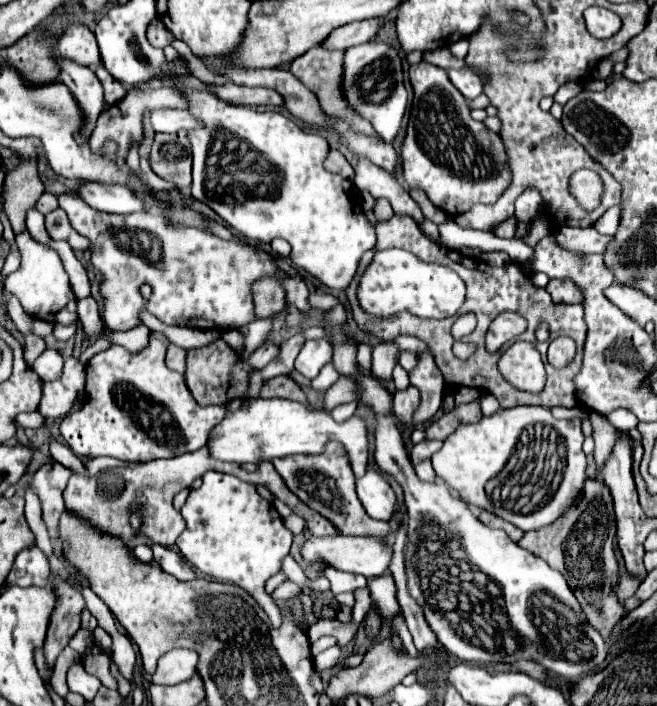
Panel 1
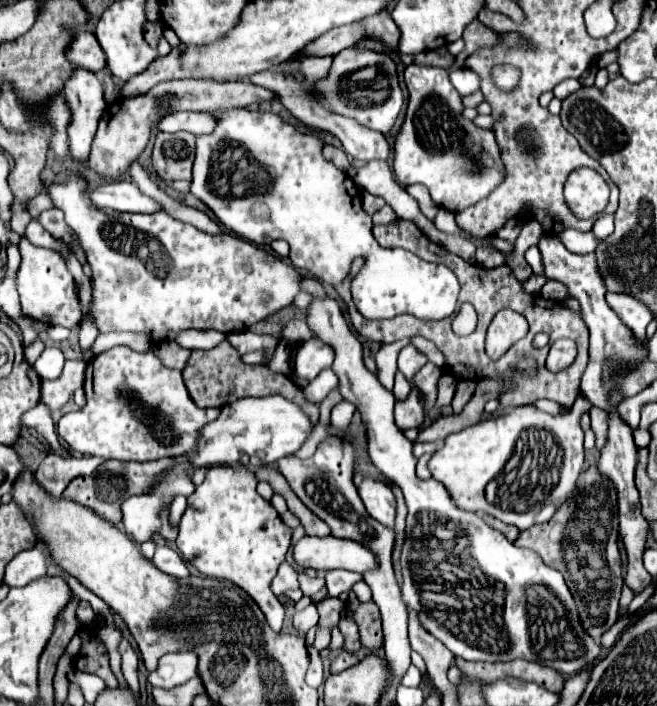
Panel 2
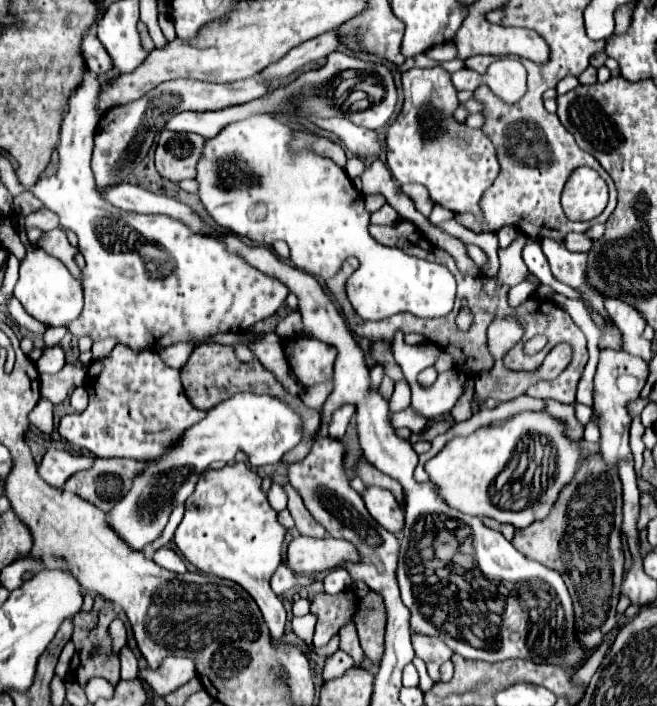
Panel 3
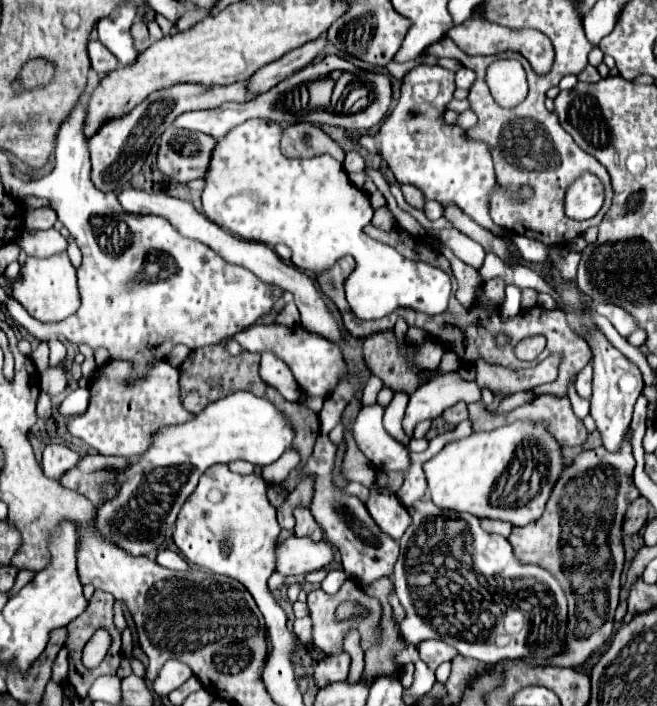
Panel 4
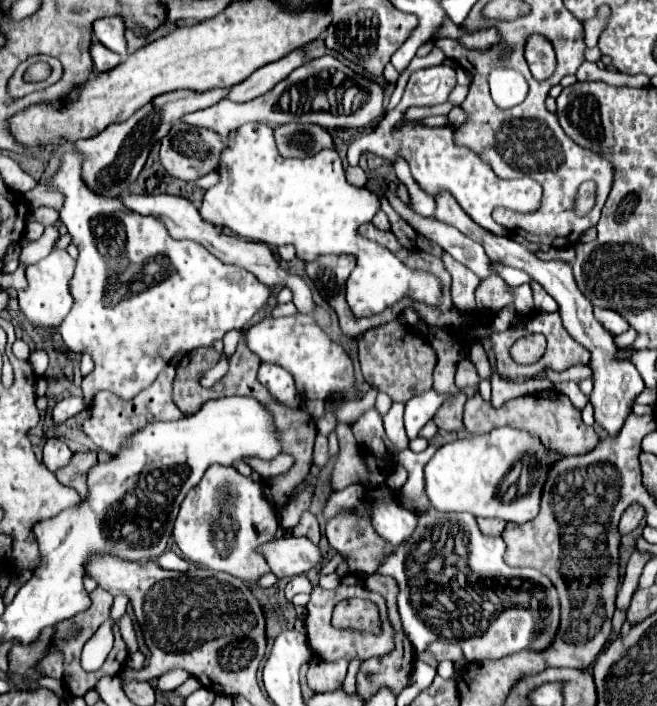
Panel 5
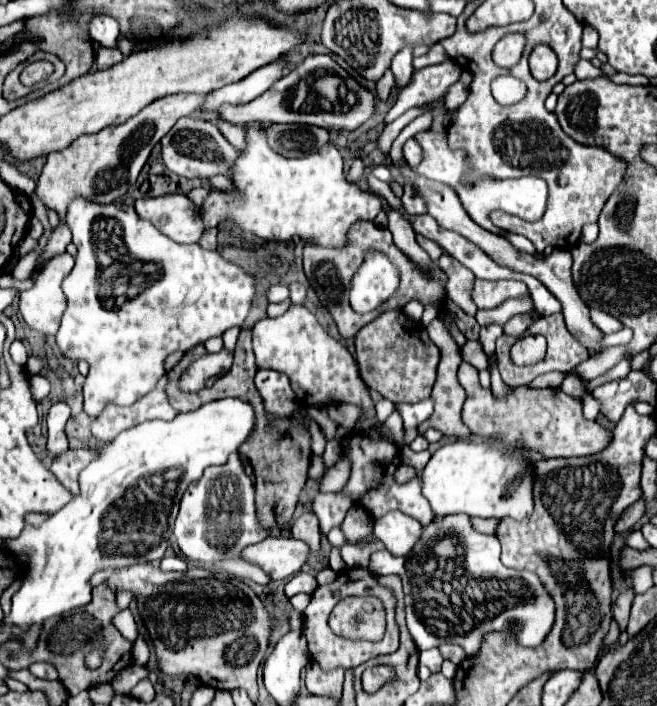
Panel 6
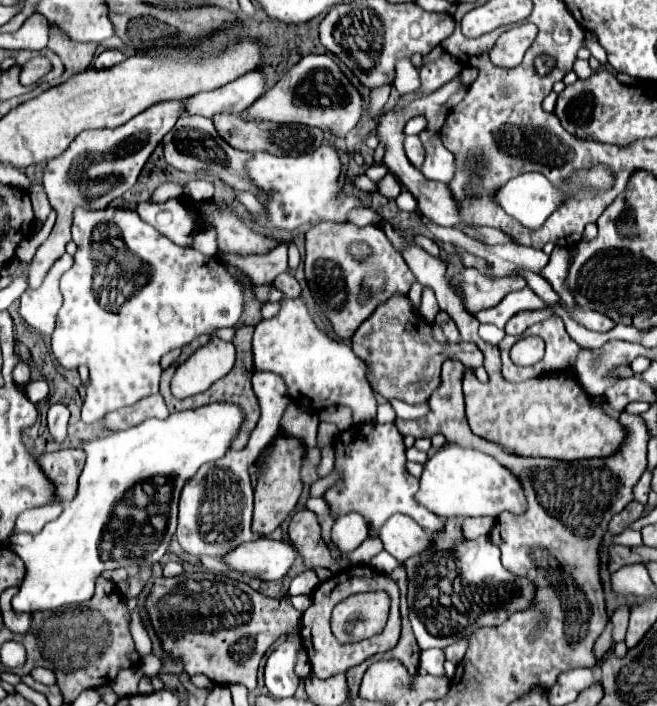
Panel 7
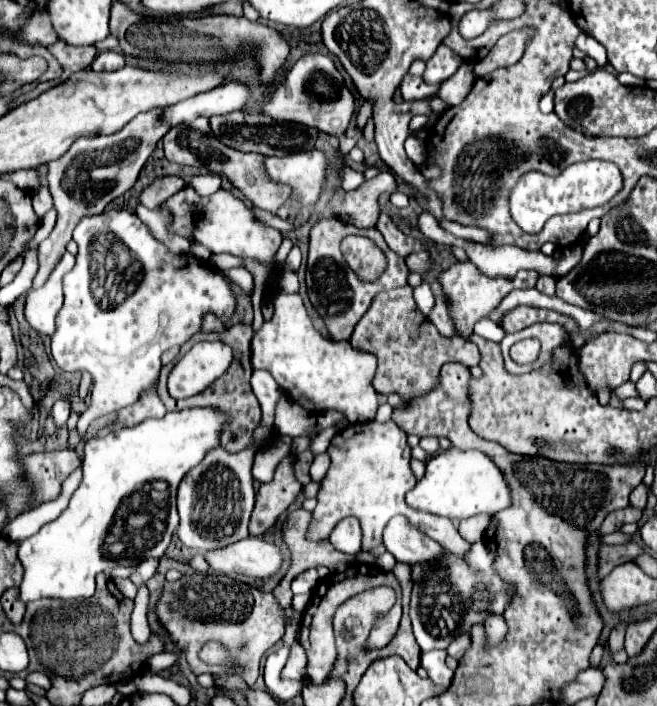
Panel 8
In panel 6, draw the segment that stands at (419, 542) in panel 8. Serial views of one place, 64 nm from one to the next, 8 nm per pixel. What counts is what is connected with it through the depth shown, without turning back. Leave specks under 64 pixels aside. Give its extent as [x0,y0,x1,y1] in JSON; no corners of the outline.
[374,510,422,556]

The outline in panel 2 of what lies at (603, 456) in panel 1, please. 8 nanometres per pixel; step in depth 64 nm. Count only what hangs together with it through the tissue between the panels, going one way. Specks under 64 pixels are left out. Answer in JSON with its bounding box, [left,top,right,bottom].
[590,408,608,450]

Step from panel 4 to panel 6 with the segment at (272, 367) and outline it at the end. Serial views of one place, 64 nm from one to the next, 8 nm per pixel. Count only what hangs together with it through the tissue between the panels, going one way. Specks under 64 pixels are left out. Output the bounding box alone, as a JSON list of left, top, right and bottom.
[256,370,298,416]

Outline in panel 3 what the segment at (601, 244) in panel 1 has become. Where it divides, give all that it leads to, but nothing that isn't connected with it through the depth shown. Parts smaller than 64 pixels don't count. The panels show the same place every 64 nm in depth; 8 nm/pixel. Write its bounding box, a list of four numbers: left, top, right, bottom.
[564,234,592,252]

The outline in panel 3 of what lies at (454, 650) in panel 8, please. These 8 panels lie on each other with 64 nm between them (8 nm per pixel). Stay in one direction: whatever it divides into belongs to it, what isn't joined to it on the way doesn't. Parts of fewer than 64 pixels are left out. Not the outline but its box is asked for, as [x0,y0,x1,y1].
[412,632,452,682]

